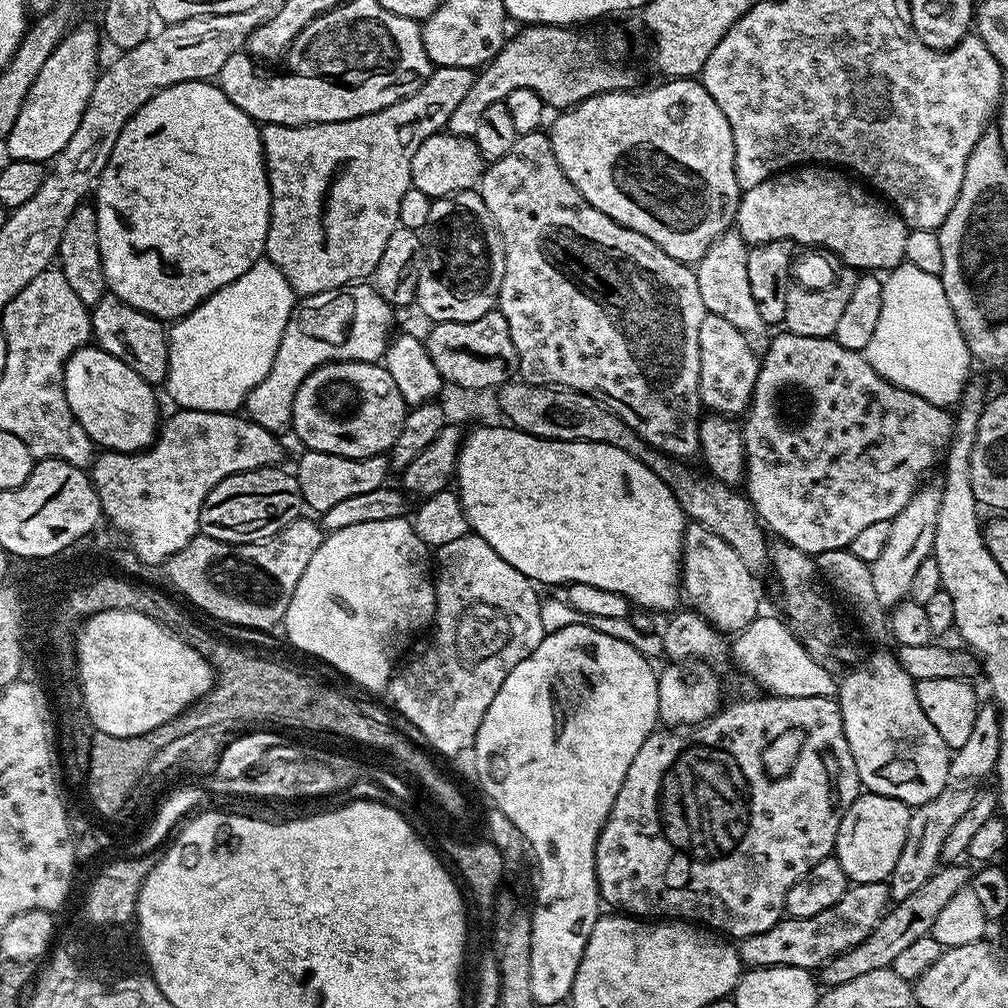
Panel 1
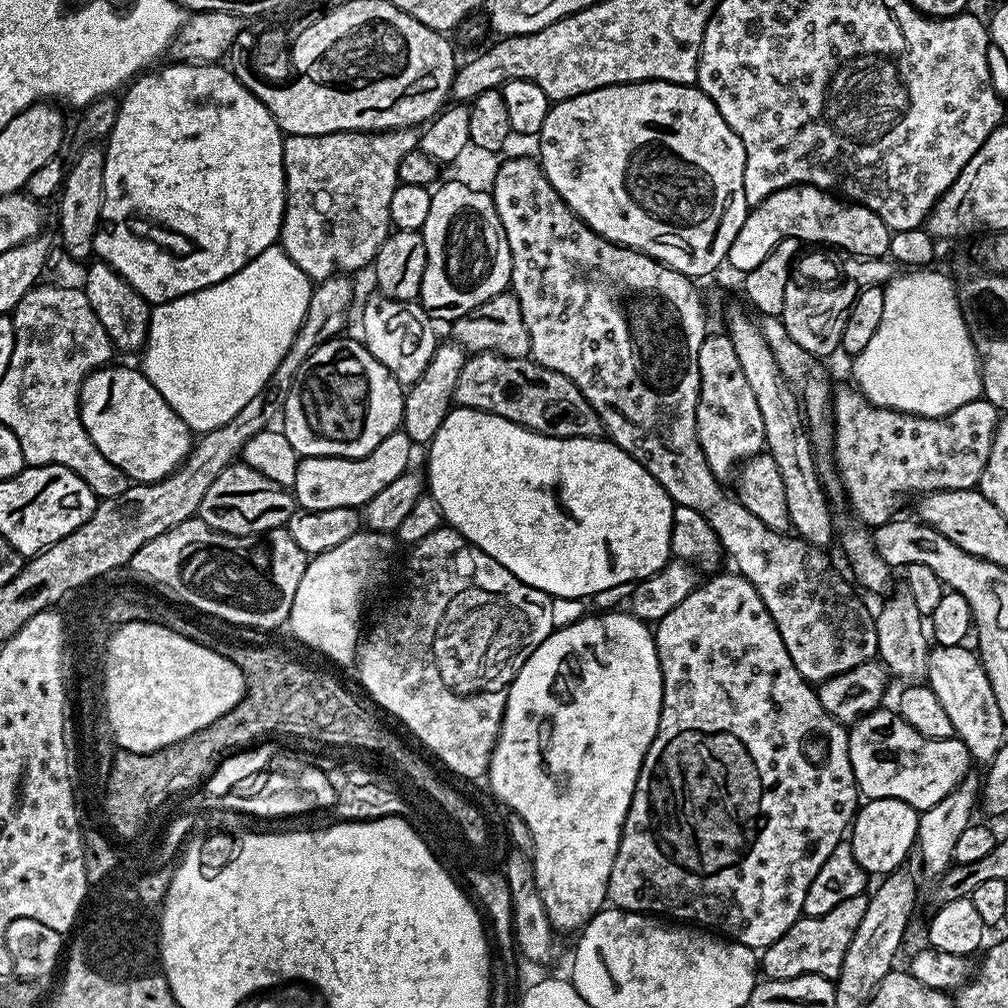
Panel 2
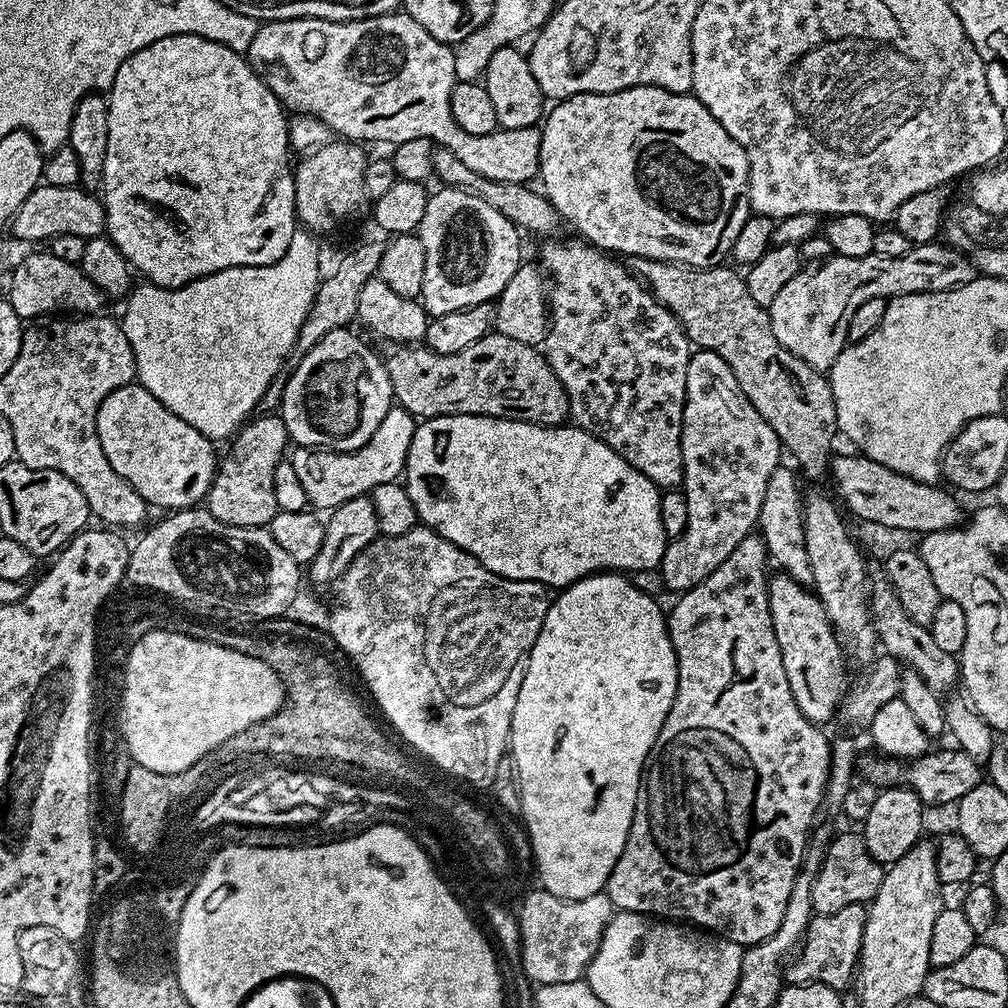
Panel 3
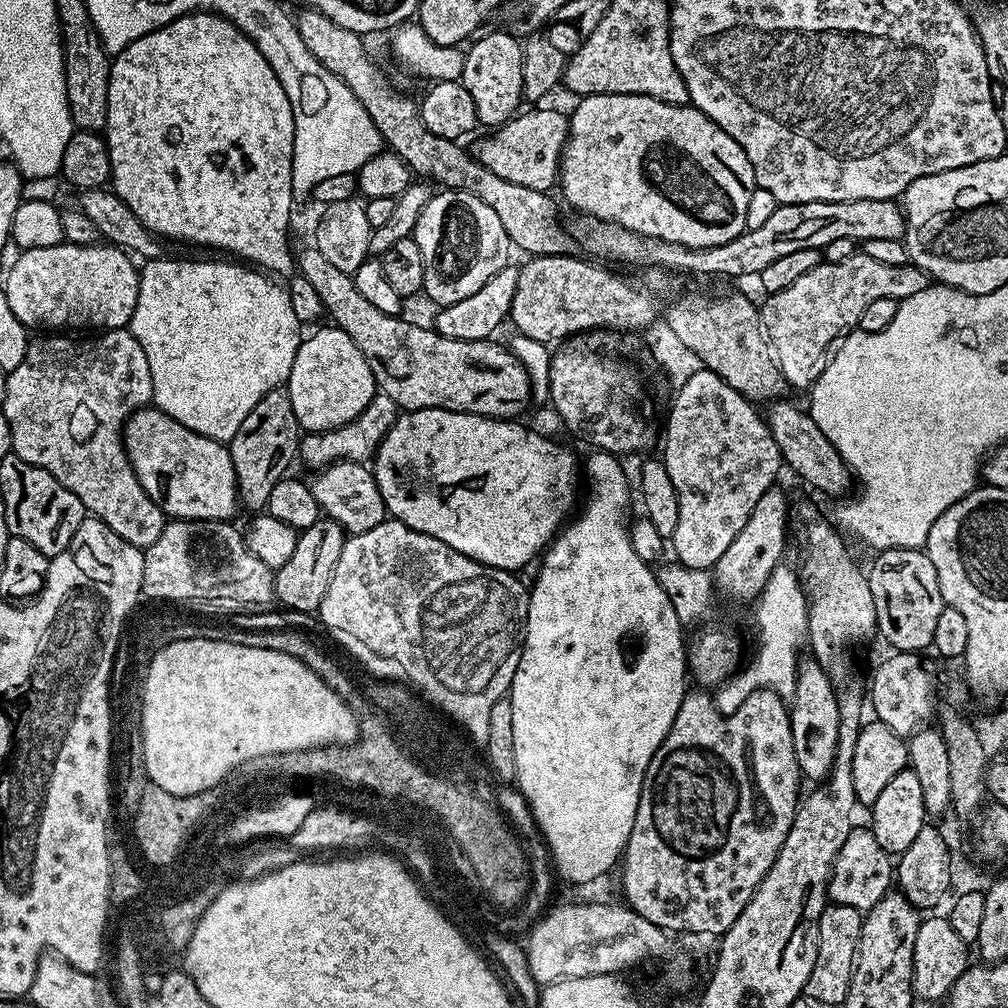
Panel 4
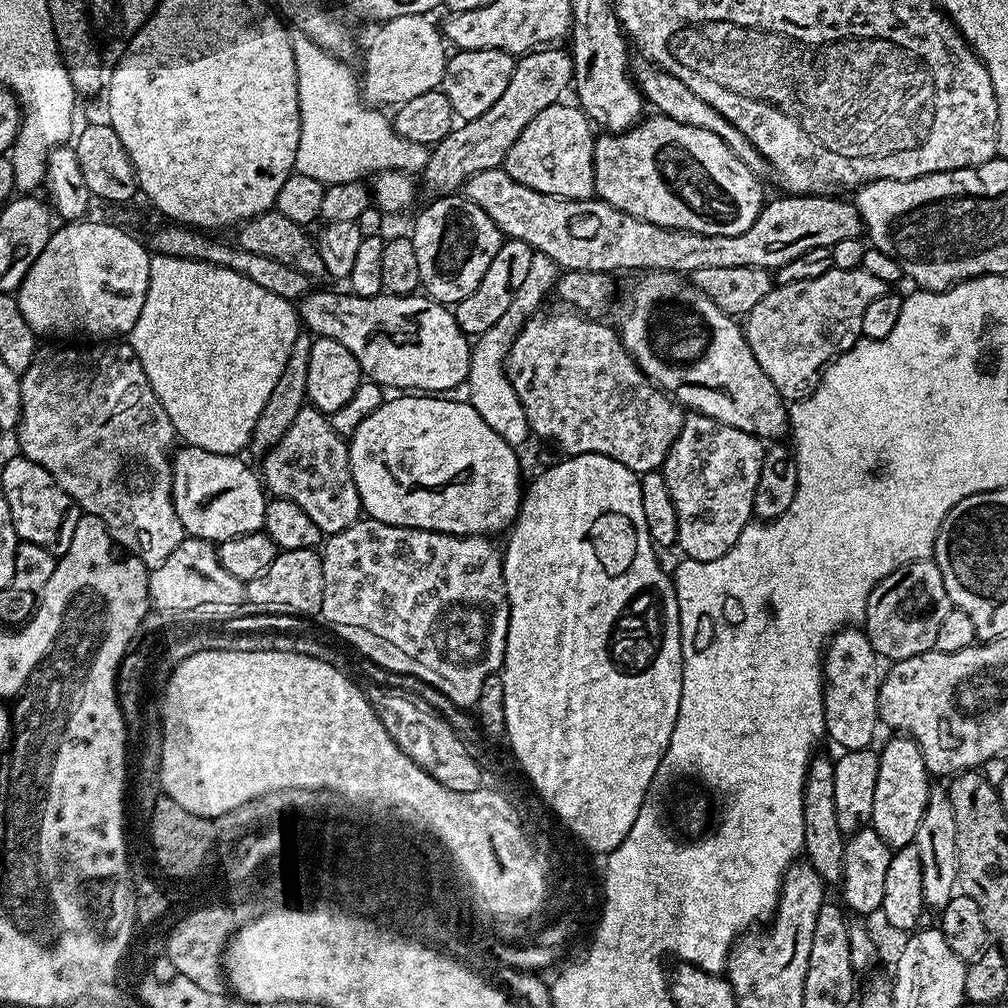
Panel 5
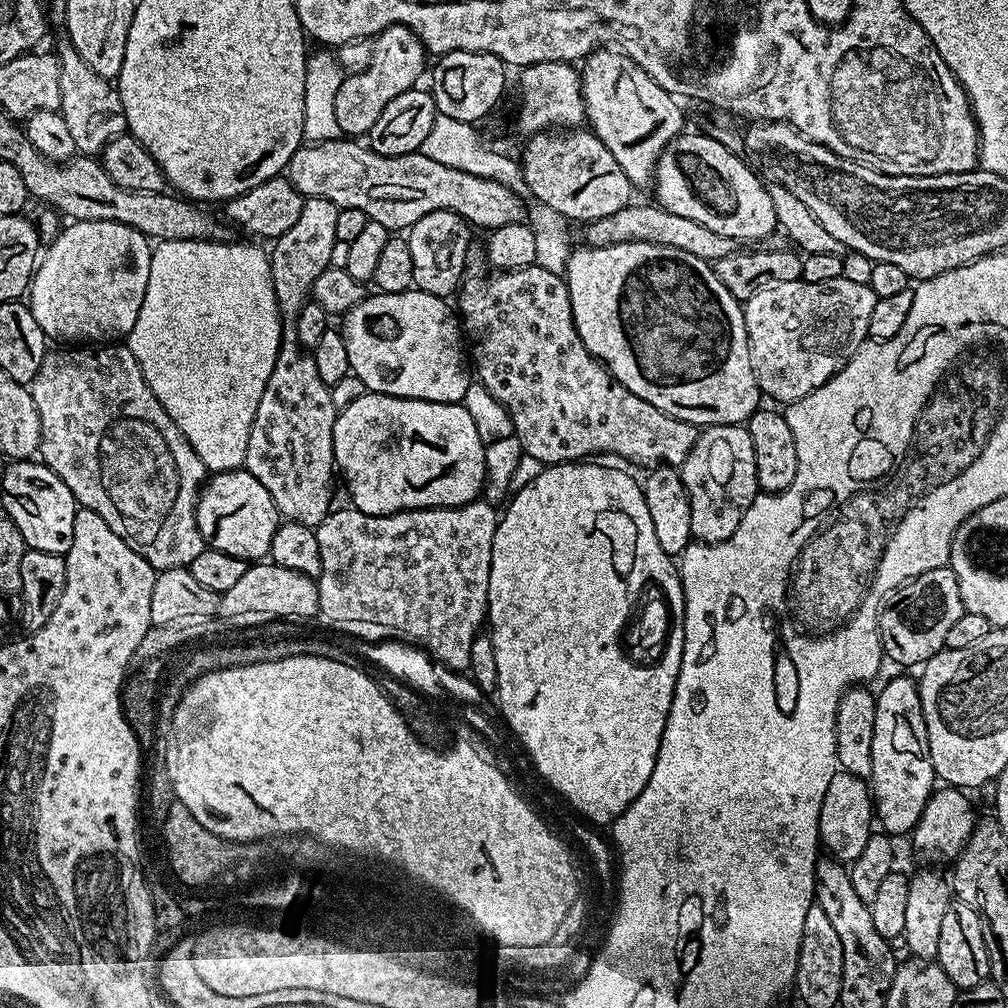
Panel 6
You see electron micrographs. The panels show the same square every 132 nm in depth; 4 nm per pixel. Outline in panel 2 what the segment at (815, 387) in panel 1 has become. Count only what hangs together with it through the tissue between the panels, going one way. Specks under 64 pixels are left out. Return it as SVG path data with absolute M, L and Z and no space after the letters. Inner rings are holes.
M837 387L832 393L832 427L834 429L832 446L834 449L834 461L839 469L840 481L844 487L847 507L852 507L852 512L856 515L853 517L865 526L884 524L899 513L896 511L899 510L900 503L903 502L904 496L913 496L913 498L916 498L921 494L930 492L976 488L982 478L982 470L986 470L986 462L990 458L990 446L994 446L994 434L996 433L996 428L1000 425L1001 419L1002 413L999 412L992 403L983 398L975 400L974 402L966 402L966 406L958 406L958 410L954 410L945 416L926 418L925 416L915 416L909 412L899 412L893 408L879 408L878 405L871 404L855 387Z

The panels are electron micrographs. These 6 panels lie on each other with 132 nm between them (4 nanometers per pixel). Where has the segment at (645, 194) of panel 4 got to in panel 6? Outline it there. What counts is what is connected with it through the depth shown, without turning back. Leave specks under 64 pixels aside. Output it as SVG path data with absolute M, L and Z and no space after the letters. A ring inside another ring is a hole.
M685 131L675 136L662 150L656 163L654 189L655 203L670 214L691 218L698 226L707 226L718 234L737 242L743 240L767 241L777 231L774 202L765 181L748 169L743 155L722 146L710 134Z

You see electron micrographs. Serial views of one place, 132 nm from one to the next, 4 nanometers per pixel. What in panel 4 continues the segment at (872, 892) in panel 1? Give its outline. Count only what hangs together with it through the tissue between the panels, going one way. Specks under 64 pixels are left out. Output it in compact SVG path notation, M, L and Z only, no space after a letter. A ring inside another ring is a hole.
M829 903L820 915L818 922L818 954L814 958L814 970L810 970L810 978L804 987L804 996L813 1005L843 1005L850 994L852 972L856 969L856 951L862 934L864 916L854 906L842 906Z

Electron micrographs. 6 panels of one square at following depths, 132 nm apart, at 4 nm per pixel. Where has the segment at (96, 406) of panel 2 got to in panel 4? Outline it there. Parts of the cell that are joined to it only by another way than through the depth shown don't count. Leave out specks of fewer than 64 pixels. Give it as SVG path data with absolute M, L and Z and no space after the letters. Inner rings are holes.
M149 406L139 408L124 424L124 453L130 458L130 466L142 482L142 490L162 511L165 517L178 520L222 520L233 519L238 509L236 475L227 447L221 441L211 440L170 418L161 408Z

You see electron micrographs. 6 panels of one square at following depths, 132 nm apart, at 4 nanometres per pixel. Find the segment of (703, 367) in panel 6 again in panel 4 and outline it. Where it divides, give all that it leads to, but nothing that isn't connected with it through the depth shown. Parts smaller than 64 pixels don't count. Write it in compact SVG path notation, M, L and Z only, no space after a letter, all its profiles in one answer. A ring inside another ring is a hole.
M781 398L767 405L766 419L768 421L768 429L774 438L774 442L778 442L778 450L780 451L780 459L792 472L797 472L806 483L812 488L817 488L820 492L825 492L828 496L843 497L848 487L853 487L854 473L849 468L847 462L838 454L838 450L830 442L830 438L826 438L826 434L822 434L822 430L818 430L818 422L814 422L814 418L807 411L804 412L796 404L790 404L786 398Z

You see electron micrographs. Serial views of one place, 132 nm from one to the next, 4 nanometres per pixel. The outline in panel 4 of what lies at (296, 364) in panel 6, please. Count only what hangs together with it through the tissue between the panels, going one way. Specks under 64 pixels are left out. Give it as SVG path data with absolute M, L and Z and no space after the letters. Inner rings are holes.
M340 460L321 468L310 480L314 494L314 502L318 502L321 513L329 520L336 520L344 527L348 536L366 534L366 530L374 530L386 518L386 509L380 491L376 485L373 469L367 463L355 460Z

